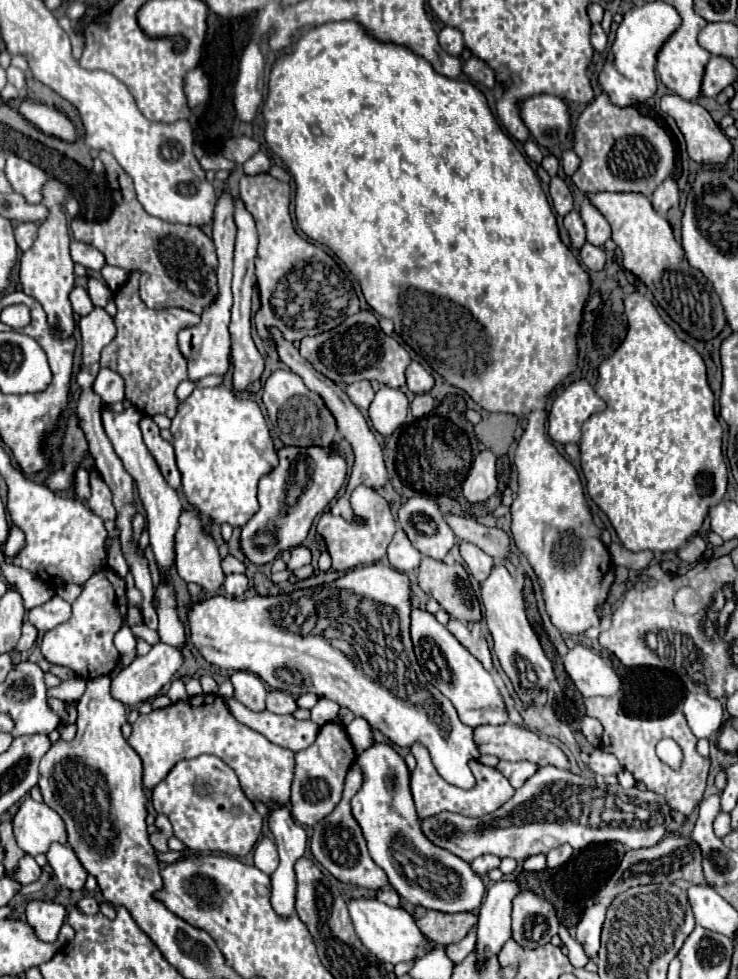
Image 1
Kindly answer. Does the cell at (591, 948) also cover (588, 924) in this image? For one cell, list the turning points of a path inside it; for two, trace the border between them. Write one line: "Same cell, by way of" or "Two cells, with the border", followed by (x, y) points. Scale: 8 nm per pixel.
Same cell, by way of (593, 936)

